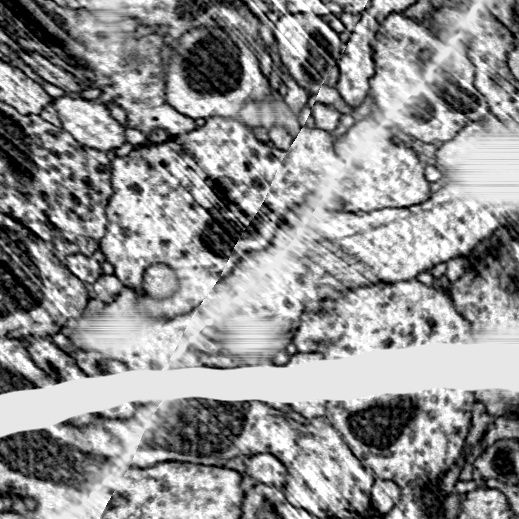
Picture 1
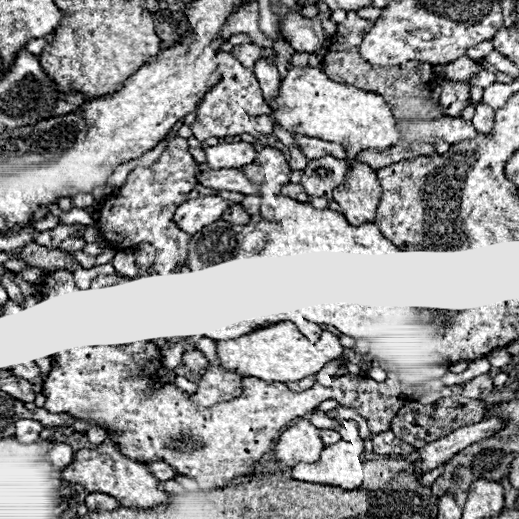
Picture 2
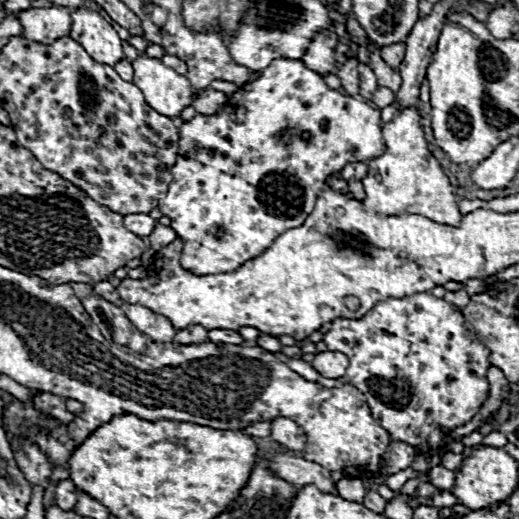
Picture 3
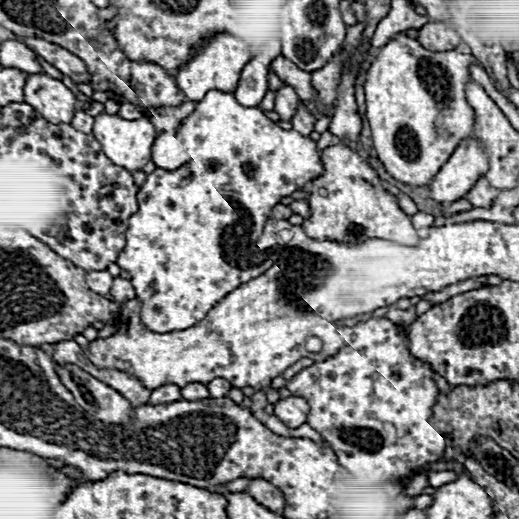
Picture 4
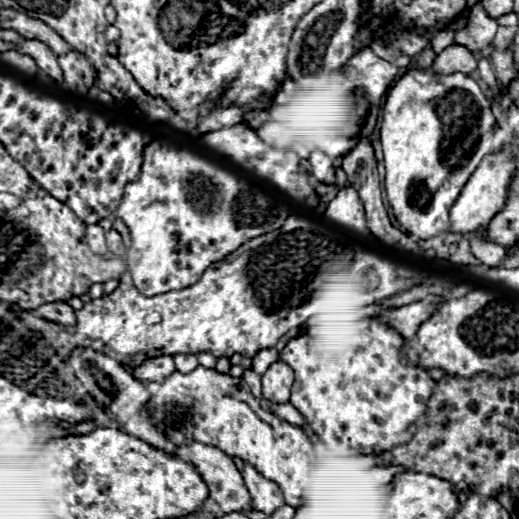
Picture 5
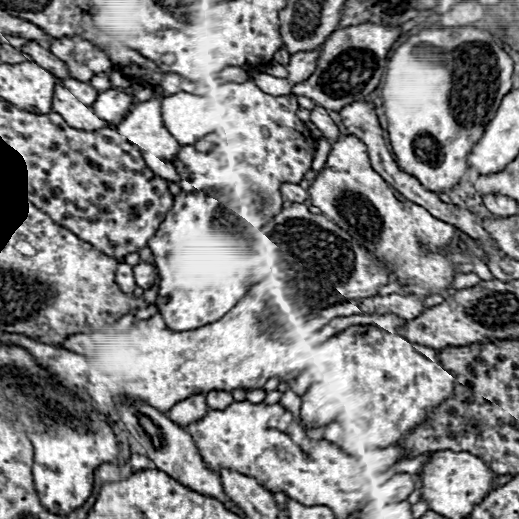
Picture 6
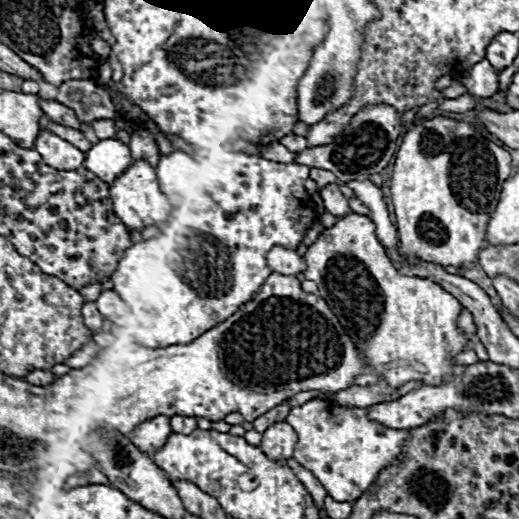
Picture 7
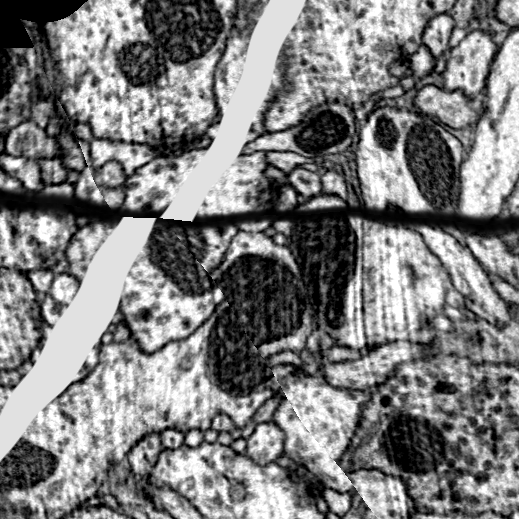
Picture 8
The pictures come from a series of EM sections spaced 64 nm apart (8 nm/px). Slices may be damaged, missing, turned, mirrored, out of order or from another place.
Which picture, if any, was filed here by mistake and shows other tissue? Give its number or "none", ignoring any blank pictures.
2

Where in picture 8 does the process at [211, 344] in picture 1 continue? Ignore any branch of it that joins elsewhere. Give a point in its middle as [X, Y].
[169, 440]

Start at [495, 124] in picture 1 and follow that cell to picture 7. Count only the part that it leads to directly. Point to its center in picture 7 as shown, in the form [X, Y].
[514, 296]

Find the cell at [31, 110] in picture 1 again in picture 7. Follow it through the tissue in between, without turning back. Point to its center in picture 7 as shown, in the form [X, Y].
[62, 156]

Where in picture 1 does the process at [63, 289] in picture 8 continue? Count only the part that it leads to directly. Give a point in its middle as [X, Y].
[106, 290]

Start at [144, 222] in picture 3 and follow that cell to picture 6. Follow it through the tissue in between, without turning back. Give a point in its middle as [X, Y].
[125, 278]

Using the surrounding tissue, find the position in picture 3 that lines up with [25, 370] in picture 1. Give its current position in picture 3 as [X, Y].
[75, 315]

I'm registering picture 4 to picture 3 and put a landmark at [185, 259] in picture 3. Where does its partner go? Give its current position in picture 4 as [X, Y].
[152, 316]

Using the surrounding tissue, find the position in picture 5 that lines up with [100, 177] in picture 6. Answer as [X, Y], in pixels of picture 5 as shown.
[79, 130]

